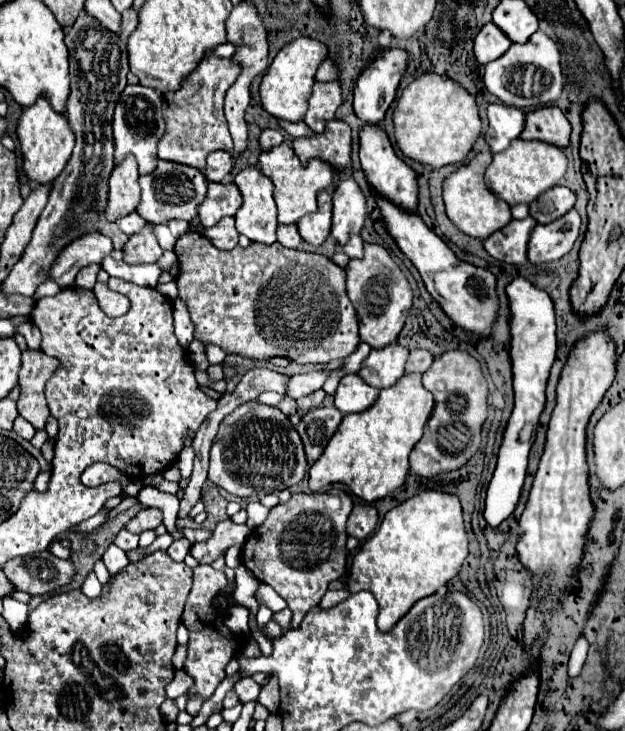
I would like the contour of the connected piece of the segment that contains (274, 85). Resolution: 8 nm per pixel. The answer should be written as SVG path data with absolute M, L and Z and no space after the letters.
M298 37L292 43L284 45L274 57L272 65L268 67L260 83L260 99L262 99L264 111L268 111L276 119L284 119L292 123L302 121L306 113L308 93L312 93L314 73L318 65L326 59L326 55L328 55L326 47L320 41L310 39L310 37Z

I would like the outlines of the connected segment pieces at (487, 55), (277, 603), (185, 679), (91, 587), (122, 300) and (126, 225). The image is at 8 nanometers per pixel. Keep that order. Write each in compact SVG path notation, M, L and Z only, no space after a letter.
M486 23L474 39L476 61L486 65L492 59L498 59L500 55L504 55L510 45L512 45L512 41L494 23Z
M262 583L258 587L258 591L256 591L256 599L260 603L264 603L266 607L270 607L272 613L278 613L278 611L282 611L286 607L284 599L278 593L274 593L274 589L268 589L268 585L262 585Z
M176 671L174 673L174 681L170 681L170 685L166 685L166 697L168 699L176 699L180 695L186 693L186 689L190 689L190 677L184 671Z
M90 573L90 575L86 577L86 581L84 581L84 585L82 585L82 593L84 593L86 597L96 597L96 595L102 593L102 585L100 585L100 581L96 579L94 573Z
M102 269L100 273L98 273L98 281L96 281L96 285L94 285L94 293L96 293L96 297L98 297L98 303L100 303L100 309L104 311L104 313L108 313L110 317L116 317L116 315L124 315L126 311L130 308L129 299L117 292L110 291L108 289L108 273Z
M134 211L134 213L130 213L128 217L124 217L124 221L116 221L116 225L118 225L126 235L134 235L134 233L140 233L140 231L148 225L148 221L144 221L144 219Z

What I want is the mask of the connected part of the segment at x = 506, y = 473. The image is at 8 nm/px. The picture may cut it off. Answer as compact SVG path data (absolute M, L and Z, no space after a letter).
M516 277L506 285L510 301L510 361L514 373L514 409L504 429L504 439L498 449L496 471L486 491L484 519L490 527L498 527L506 517L512 515L526 477L528 451L536 437L536 425L544 409L544 389L550 375L550 367L556 359L556 319L554 305L546 291L534 287L524 277Z

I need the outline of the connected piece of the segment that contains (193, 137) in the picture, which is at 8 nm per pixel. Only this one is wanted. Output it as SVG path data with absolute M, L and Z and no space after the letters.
M206 55L198 69L182 83L182 89L164 95L164 119L168 133L160 141L160 159L204 169L206 155L212 151L232 151L232 137L224 117L224 95L234 85L242 67L218 55Z

